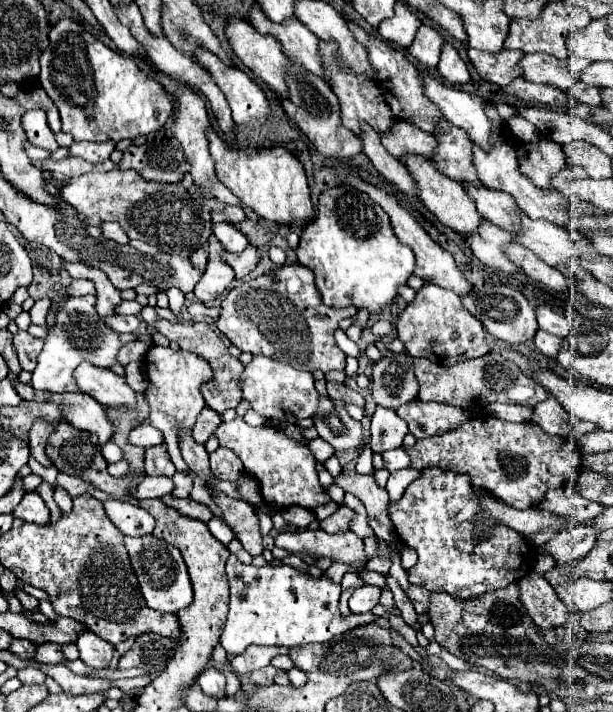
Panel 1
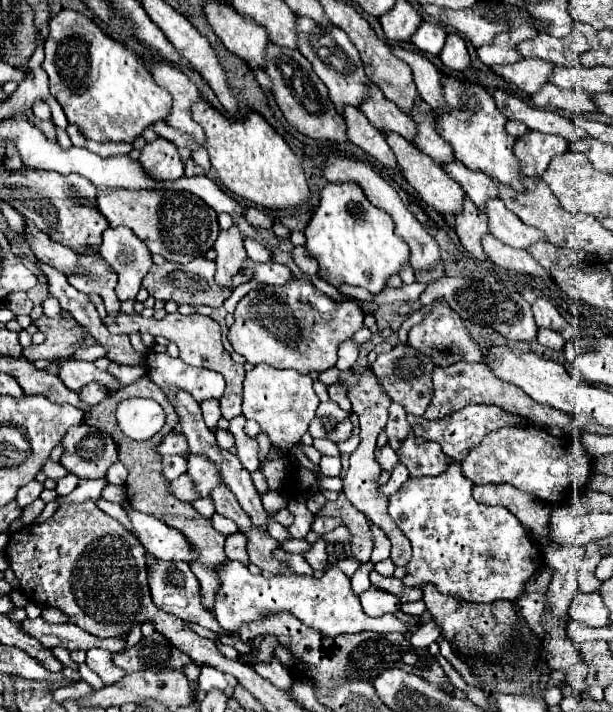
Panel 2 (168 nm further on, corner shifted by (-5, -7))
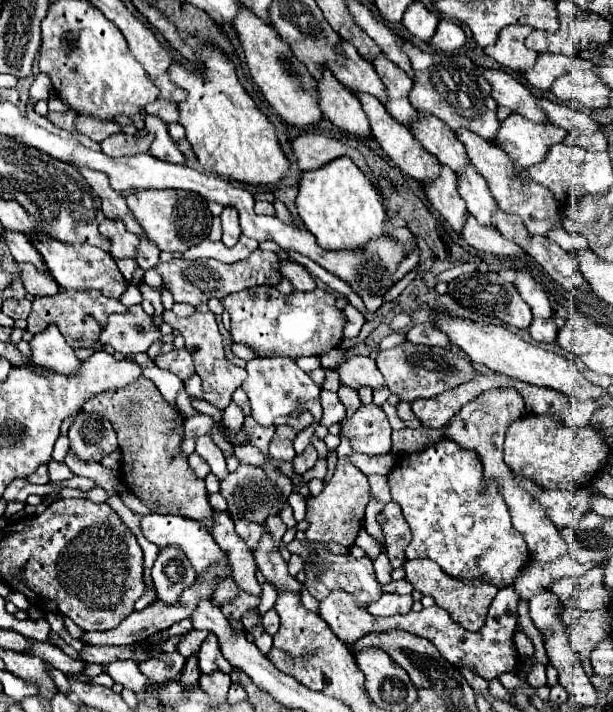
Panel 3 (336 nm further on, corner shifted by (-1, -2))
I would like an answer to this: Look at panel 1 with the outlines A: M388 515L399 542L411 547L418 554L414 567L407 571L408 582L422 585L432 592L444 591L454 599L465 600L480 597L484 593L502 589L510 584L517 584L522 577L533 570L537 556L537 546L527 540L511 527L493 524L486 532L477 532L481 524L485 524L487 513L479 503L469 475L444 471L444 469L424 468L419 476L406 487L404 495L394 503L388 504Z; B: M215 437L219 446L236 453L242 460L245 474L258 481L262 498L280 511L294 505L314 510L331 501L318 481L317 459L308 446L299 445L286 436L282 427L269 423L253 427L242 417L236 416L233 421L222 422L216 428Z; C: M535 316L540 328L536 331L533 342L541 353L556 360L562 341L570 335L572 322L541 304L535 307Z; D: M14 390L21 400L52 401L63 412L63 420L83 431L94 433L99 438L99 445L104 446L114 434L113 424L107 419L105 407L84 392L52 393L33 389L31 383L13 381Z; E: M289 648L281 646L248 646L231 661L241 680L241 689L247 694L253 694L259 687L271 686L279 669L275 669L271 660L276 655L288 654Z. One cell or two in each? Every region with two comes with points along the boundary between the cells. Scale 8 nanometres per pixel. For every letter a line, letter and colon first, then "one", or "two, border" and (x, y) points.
A: one
B: one
C: two, border (538, 328), (556, 334), (562, 340)
D: one
E: two, border (270, 664), (255, 669), (248, 676), (258, 687)

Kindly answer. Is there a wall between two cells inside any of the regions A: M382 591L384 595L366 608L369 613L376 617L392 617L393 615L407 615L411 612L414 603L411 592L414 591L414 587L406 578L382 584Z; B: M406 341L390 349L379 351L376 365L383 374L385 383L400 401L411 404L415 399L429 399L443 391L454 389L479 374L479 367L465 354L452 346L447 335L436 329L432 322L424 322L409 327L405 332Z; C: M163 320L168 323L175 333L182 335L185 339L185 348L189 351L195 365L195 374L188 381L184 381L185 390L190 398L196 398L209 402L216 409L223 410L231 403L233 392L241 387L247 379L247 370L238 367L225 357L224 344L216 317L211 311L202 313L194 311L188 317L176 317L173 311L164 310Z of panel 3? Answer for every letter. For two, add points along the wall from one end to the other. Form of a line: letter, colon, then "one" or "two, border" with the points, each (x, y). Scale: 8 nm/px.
A: two, border (383, 593), (397, 593), (410, 595)
B: two, border (406, 341), (447, 348), (452, 346)
C: two, border (195, 374), (200, 378), (202, 397), (204, 399)

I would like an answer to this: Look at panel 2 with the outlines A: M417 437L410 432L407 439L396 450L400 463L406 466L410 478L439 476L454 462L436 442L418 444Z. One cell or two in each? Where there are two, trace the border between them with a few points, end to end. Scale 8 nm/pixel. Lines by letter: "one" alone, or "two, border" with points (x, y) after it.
A: one

